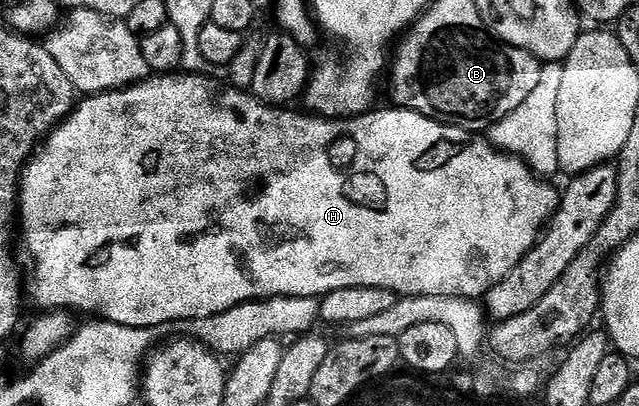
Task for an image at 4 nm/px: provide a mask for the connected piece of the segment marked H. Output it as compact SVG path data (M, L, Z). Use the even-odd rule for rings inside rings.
M186 71L180 72L178 75L151 75L145 81L128 85L126 89L114 89L108 93L84 96L68 113L67 118L51 132L35 156L27 162L19 183L17 217L21 225L23 221L23 245L27 248L28 255L35 260L35 270L31 273L31 281L29 277L29 297L30 300L31 297L35 300L39 311L76 311L75 309L80 309L83 313L91 313L87 315L92 318L112 321L121 327L158 330L159 325L167 325L170 321L186 323L200 321L209 315L221 315L233 307L244 305L247 301L265 301L269 297L317 297L322 299L333 291L352 289L353 287L388 289L390 293L405 297L449 295L450 297L483 299L486 298L487 292L497 283L501 283L501 279L505 279L505 275L509 275L509 271L513 271L513 267L517 267L517 263L521 263L523 256L537 244L559 207L561 193L558 188L555 190L551 186L550 180L536 176L534 170L522 158L500 152L488 141L486 136L469 133L465 129L458 129L452 125L442 125L440 121L435 121L432 117L426 117L412 109L398 107L376 108L374 111L360 113L358 117L342 119L308 115L306 112L303 112L304 114L290 113L292 111L290 108L265 105L263 102L255 100L250 92L228 87L226 84L224 84L225 86L218 85L217 82L210 81L209 78L210 76L207 75L196 75Z

